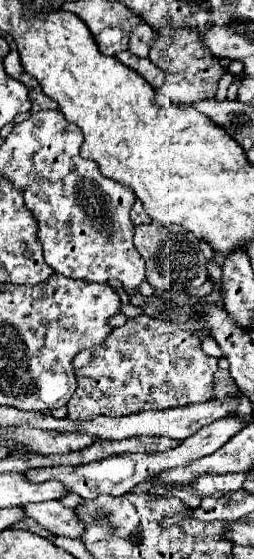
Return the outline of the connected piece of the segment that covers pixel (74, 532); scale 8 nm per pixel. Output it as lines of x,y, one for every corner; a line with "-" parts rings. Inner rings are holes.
58,500
24,504
22,512
26,518
34,518
40,526
50,530
52,534
60,534
60,536
68,536
68,538
80,538
84,532
82,524
74,516
74,512
70,508
64,508

